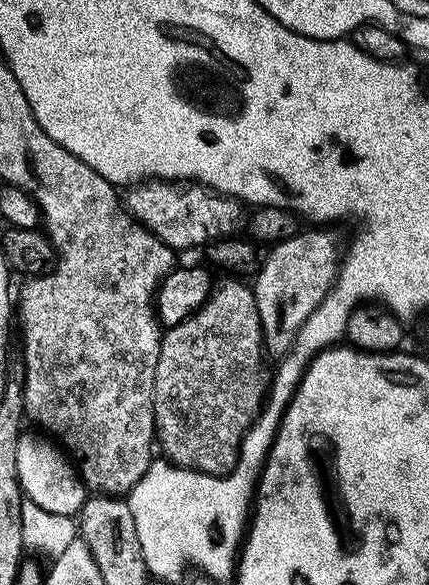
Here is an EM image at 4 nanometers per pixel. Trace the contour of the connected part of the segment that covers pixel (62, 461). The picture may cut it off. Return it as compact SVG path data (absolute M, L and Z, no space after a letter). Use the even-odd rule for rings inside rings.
M20 434L17 441L17 477L24 496L33 501L33 505L41 505L45 513L78 516L84 501L89 498L89 492L74 462L46 434L27 434Z

